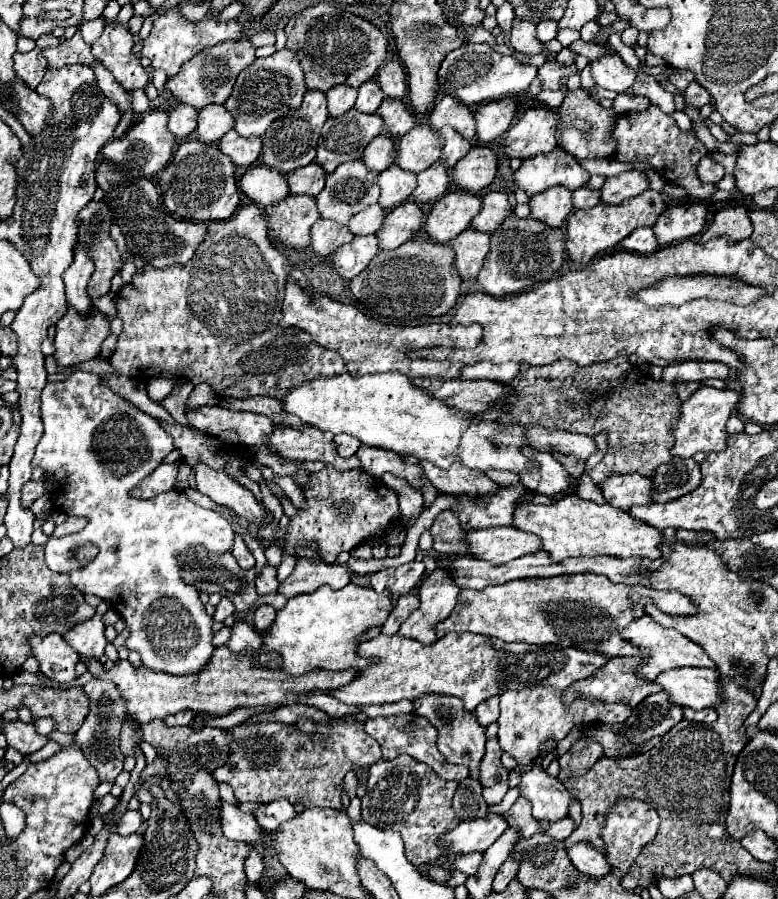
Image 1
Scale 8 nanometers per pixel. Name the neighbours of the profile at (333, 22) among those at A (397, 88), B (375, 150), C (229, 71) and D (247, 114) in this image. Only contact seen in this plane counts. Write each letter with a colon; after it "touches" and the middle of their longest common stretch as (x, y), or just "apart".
A: touches (379, 67)
B: apart
C: apart
D: touches (299, 64)

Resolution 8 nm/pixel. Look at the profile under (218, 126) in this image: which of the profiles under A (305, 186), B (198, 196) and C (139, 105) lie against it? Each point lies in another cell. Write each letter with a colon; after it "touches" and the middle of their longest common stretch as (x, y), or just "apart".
A: apart
B: touches (205, 141)
C: apart

